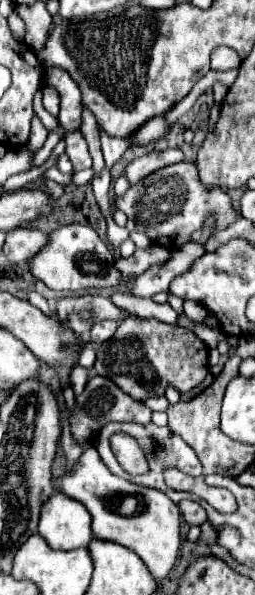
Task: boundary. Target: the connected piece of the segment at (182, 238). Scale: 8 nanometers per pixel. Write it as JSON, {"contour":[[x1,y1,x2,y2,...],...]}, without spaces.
{"contour":[[187,161,163,167,147,175,143,181,129,187,125,195,115,197,113,205,135,223,137,231,145,233,155,245,161,245,165,249,175,249,191,241,193,231,201,229,205,217,211,211,217,217,219,229,227,229,235,219,239,219,239,213,235,213,231,207,229,195,223,193,219,187,215,191,203,191,197,167]]}

